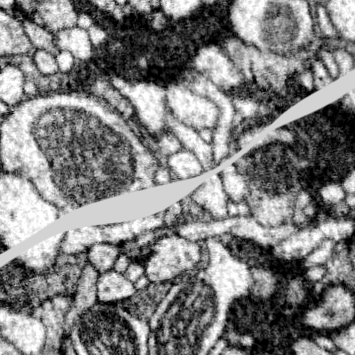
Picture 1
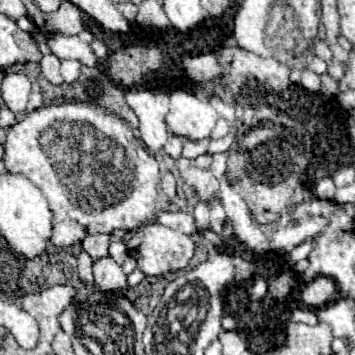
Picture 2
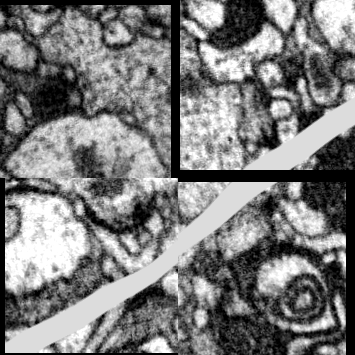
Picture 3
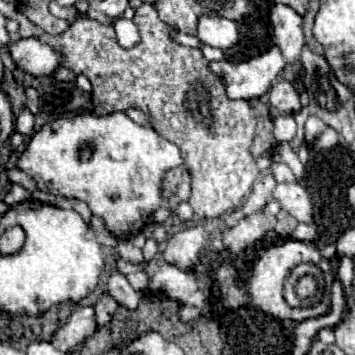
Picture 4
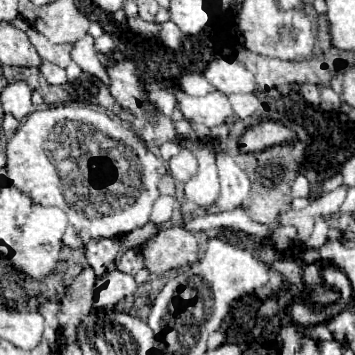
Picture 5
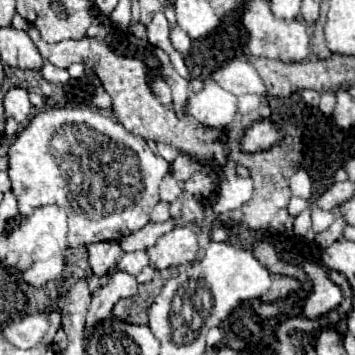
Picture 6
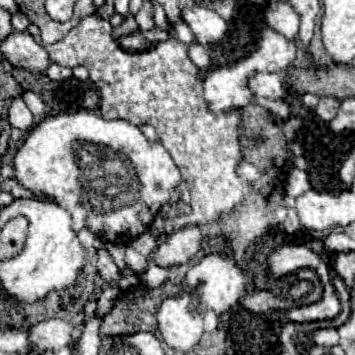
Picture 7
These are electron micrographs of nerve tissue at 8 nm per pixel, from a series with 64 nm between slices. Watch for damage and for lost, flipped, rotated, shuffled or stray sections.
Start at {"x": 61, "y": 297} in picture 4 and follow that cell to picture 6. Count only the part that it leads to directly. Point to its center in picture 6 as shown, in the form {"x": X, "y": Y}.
{"x": 34, "y": 247}

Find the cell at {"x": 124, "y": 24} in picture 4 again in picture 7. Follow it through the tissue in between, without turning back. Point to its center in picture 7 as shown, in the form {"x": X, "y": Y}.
{"x": 137, "y": 42}

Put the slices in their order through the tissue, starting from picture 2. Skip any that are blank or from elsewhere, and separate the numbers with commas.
2, 1, 5, 6, 7, 3, 4

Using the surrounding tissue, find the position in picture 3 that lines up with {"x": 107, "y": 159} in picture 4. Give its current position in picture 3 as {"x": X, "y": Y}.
{"x": 92, "y": 154}

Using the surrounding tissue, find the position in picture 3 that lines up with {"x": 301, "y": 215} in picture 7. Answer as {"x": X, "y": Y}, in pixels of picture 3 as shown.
{"x": 297, "y": 225}

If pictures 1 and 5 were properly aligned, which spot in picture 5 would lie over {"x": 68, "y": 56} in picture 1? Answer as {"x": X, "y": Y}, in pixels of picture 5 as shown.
{"x": 75, "y": 66}

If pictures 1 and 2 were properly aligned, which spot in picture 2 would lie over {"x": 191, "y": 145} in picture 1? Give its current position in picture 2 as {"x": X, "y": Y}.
{"x": 192, "y": 146}

